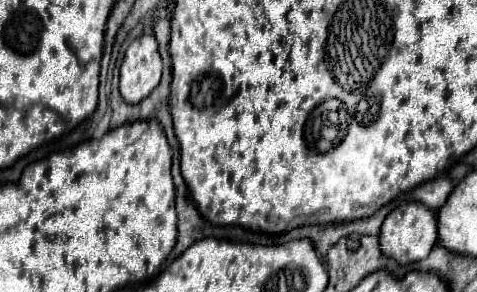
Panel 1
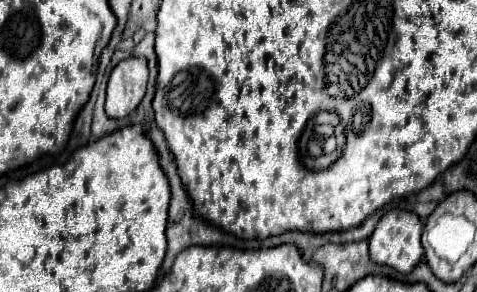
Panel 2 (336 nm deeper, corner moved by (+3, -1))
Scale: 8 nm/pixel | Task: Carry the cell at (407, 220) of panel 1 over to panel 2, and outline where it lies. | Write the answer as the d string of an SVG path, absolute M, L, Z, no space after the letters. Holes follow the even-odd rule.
M407 210L387 212L377 222L377 228L375 228L373 236L369 238L369 254L371 254L373 262L383 264L383 266L391 266L403 274L409 274L409 270L413 270L413 266L417 266L417 262L423 256L421 230L423 230L423 224L415 212L407 212Z

